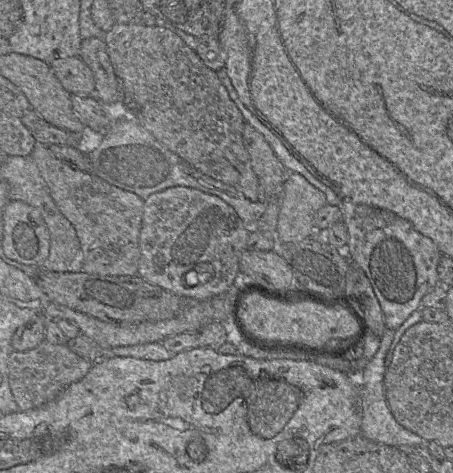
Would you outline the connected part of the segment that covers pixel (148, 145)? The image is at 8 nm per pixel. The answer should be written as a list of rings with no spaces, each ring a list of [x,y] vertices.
[[[123,102],[115,104],[113,121],[101,144],[88,157],[92,164],[92,173],[106,182],[123,190],[137,194],[145,200],[152,193],[175,186],[195,188],[208,194],[216,195],[229,204],[251,229],[264,213],[267,203],[251,201],[231,185],[215,180],[203,174],[174,152],[161,144],[136,119],[117,118],[116,112],[126,111]]]

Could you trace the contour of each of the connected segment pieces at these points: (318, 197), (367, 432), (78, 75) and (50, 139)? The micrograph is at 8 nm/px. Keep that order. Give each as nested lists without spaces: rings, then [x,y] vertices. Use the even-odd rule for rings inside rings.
[[[288,172],[279,207],[276,242],[306,239],[313,229],[316,212],[327,203],[323,192],[297,172]]]
[[[385,329],[380,344],[375,355],[368,361],[360,372],[347,373],[354,380],[359,390],[359,404],[361,412],[361,435],[368,440],[382,443],[389,446],[427,446],[425,439],[407,430],[394,419],[386,401],[385,389],[383,385],[386,370],[385,356],[391,345],[395,330]]]
[[[78,56],[56,59],[50,67],[64,89],[70,94],[94,96],[93,72]]]
[[[29,108],[22,117],[22,122],[38,144],[74,145],[78,141],[76,133],[53,126]]]

